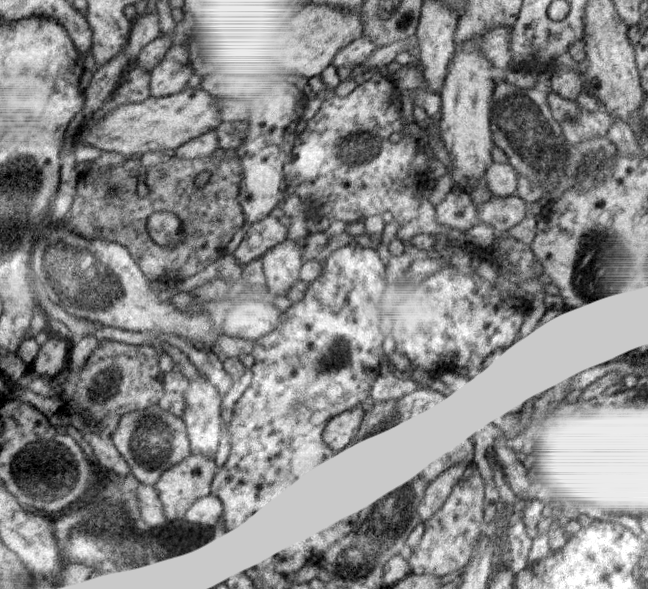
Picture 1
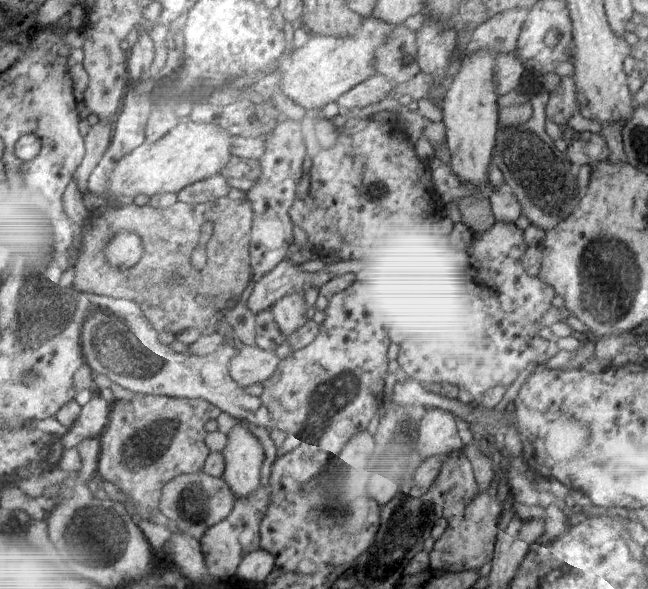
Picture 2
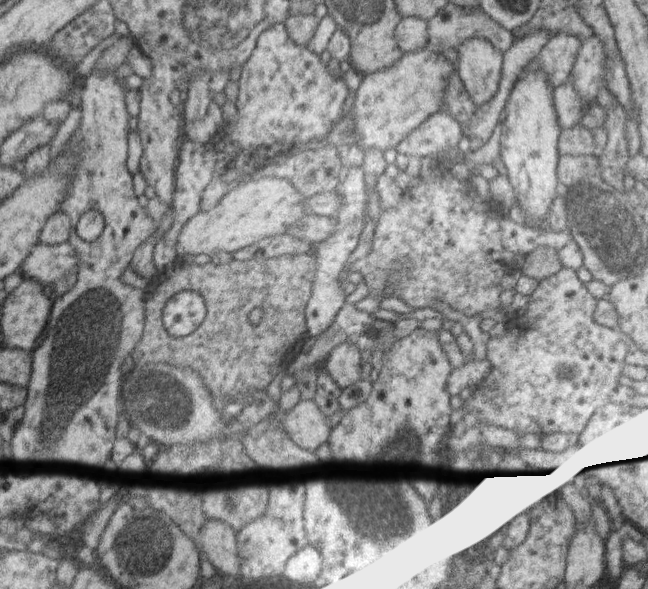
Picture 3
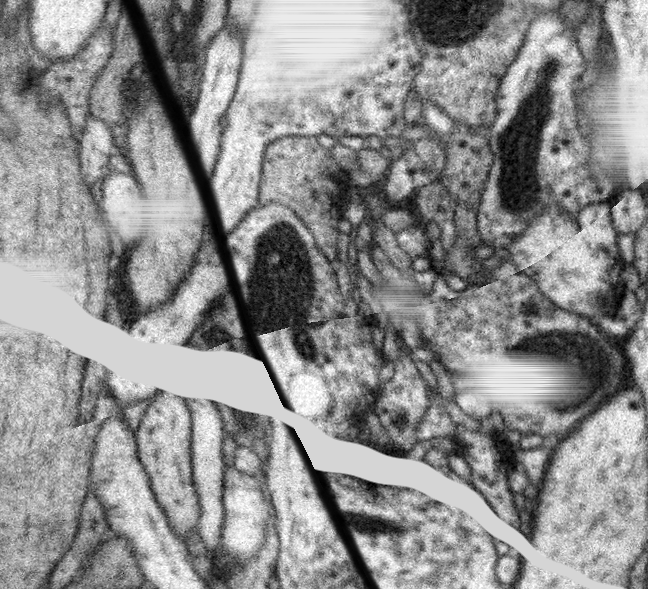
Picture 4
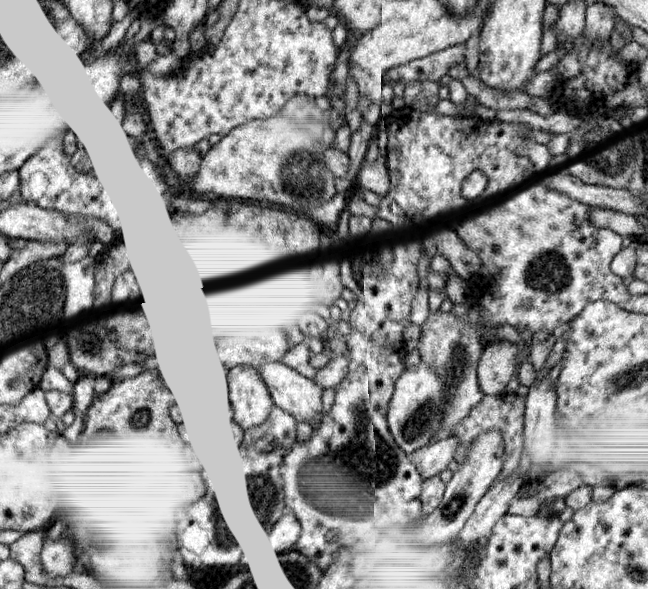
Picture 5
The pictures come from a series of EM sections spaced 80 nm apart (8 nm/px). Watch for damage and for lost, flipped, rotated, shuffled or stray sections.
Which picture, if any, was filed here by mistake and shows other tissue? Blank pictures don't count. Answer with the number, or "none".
4

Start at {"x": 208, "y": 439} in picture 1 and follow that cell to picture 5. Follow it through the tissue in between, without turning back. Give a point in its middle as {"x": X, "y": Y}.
{"x": 252, "y": 403}

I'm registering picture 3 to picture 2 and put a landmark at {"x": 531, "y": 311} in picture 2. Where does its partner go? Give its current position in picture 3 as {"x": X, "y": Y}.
{"x": 600, "y": 359}

